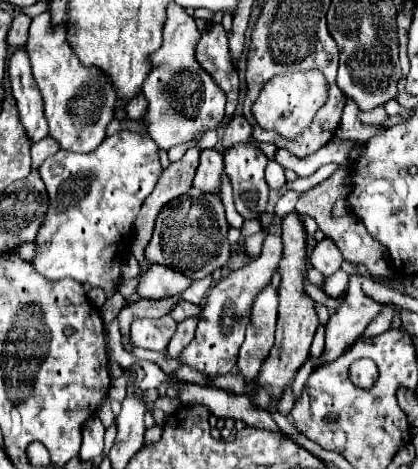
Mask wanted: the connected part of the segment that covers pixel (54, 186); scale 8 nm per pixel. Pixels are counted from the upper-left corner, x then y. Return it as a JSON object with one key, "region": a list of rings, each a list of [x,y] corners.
{"region":[[[121,130],[107,136],[101,146],[89,154],[59,150],[41,164],[39,174],[49,194],[49,210],[37,232],[37,250],[31,266],[47,280],[55,282],[61,278],[73,278],[81,284],[89,282],[93,288],[101,288],[105,294],[115,294],[121,280],[121,258],[129,246],[133,222],[143,200],[153,192],[153,186],[161,174],[159,146],[151,140],[151,136]]]}

